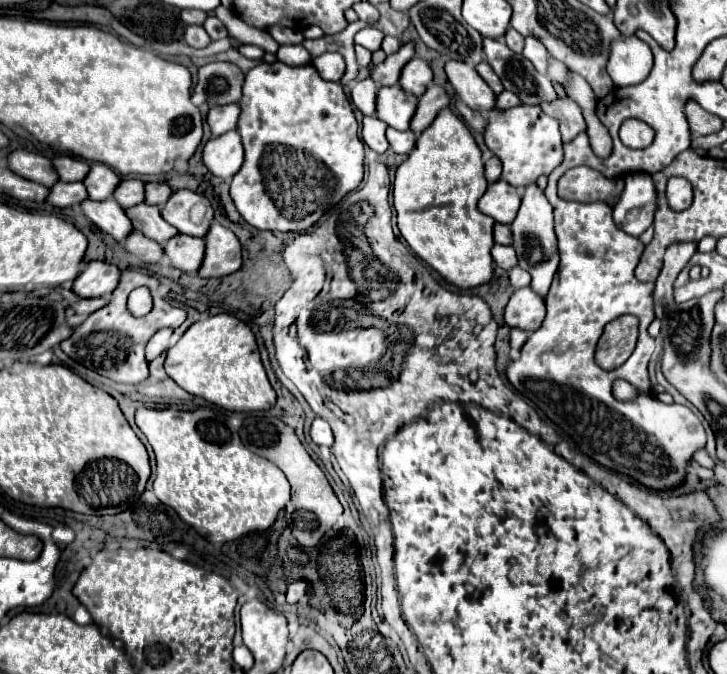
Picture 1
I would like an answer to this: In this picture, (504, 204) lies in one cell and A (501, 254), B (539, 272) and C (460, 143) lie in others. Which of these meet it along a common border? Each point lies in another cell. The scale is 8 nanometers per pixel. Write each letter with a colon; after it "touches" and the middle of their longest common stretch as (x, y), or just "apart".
A: apart
B: touches (518, 208)
C: touches (480, 210)

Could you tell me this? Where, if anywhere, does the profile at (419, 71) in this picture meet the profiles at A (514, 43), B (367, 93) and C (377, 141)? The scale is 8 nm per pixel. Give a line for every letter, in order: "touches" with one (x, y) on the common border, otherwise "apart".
A: apart
B: apart
C: apart

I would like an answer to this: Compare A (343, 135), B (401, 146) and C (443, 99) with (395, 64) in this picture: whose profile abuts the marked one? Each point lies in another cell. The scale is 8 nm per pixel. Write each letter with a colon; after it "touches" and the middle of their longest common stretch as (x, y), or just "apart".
A: apart
B: apart
C: apart

